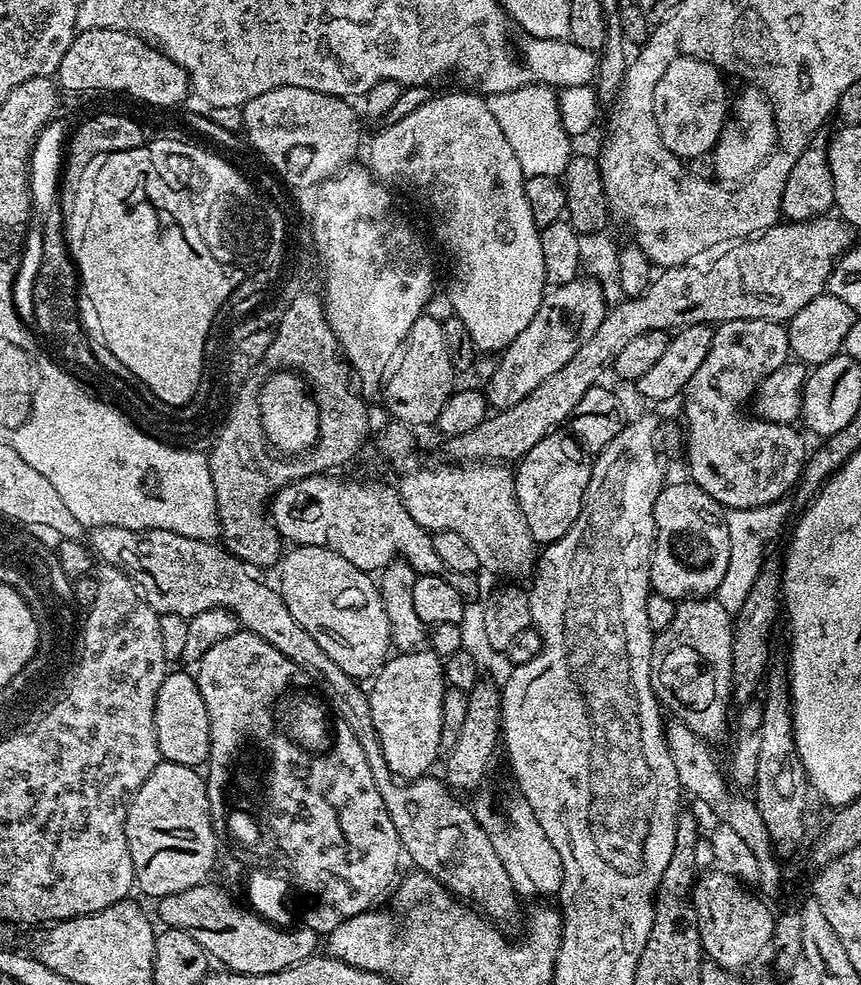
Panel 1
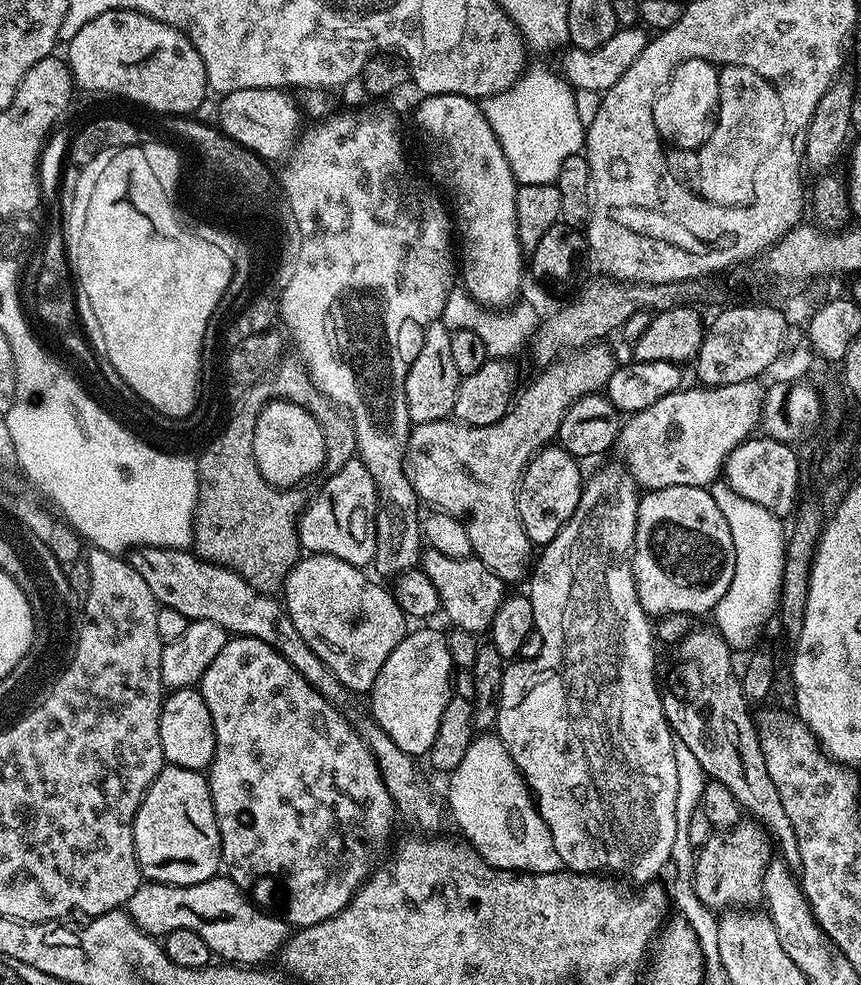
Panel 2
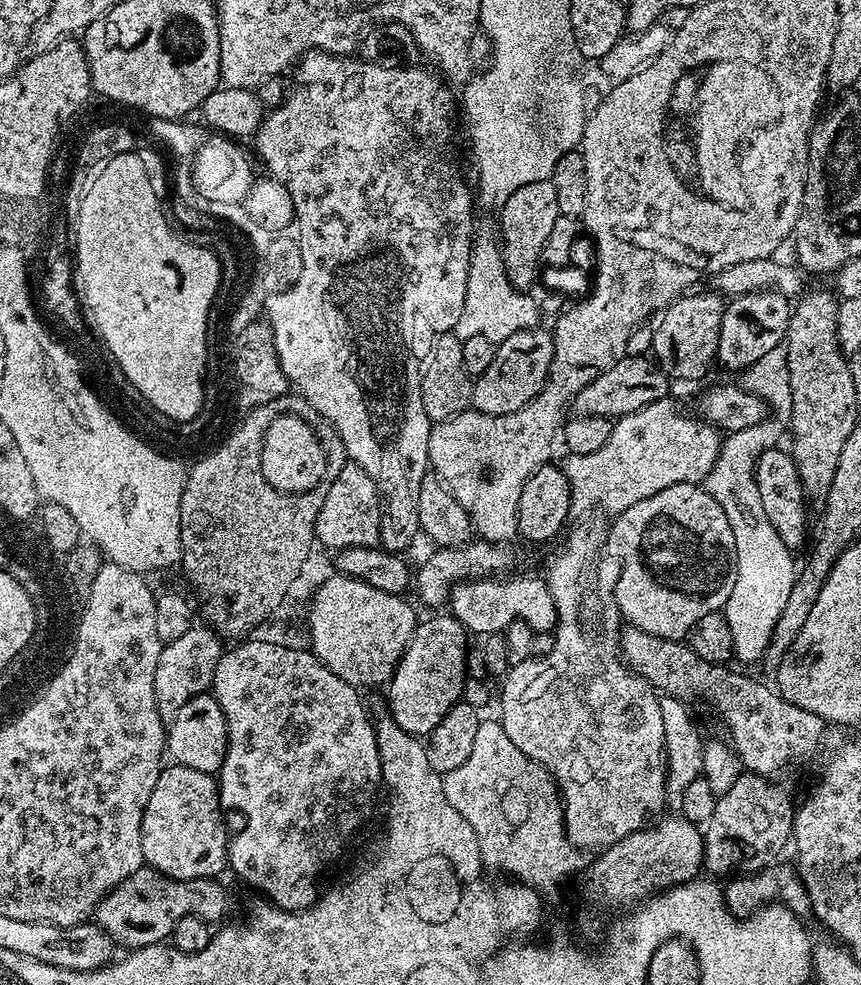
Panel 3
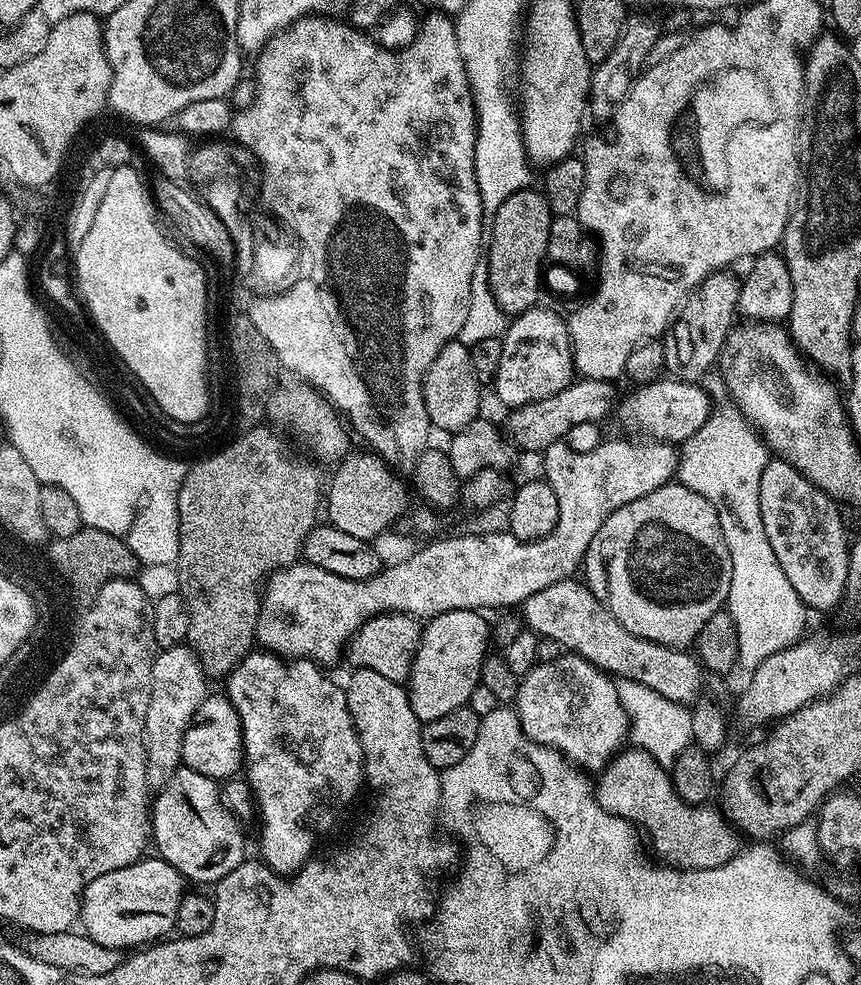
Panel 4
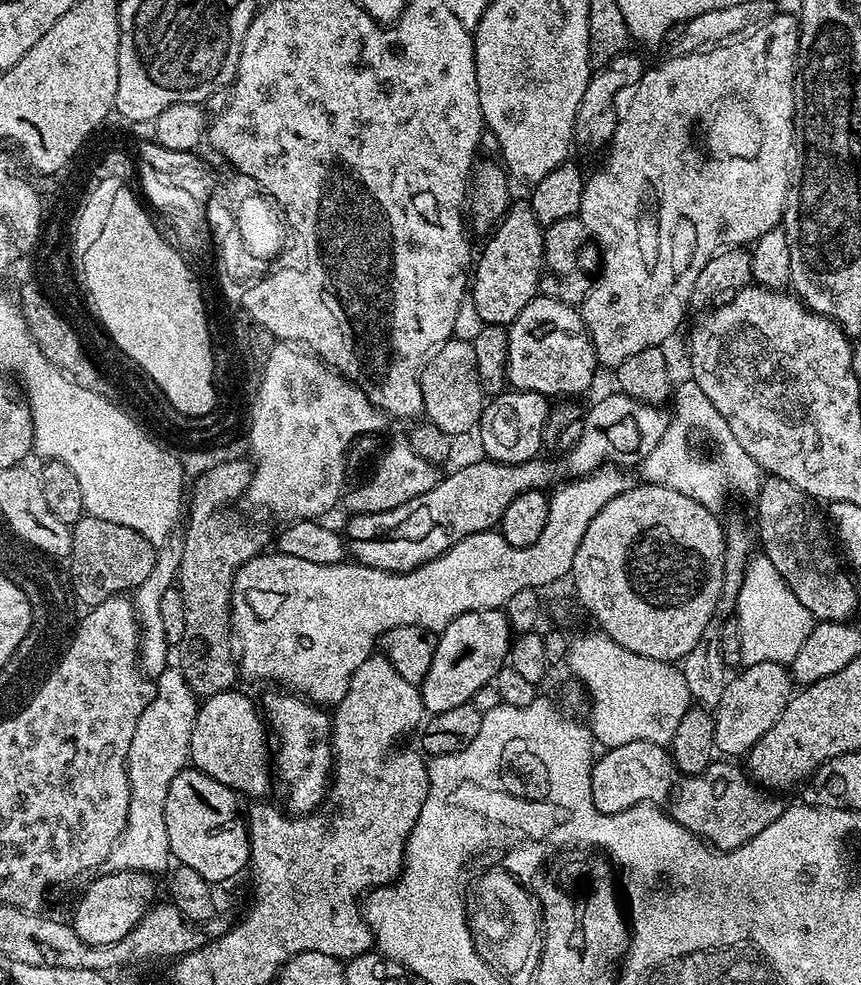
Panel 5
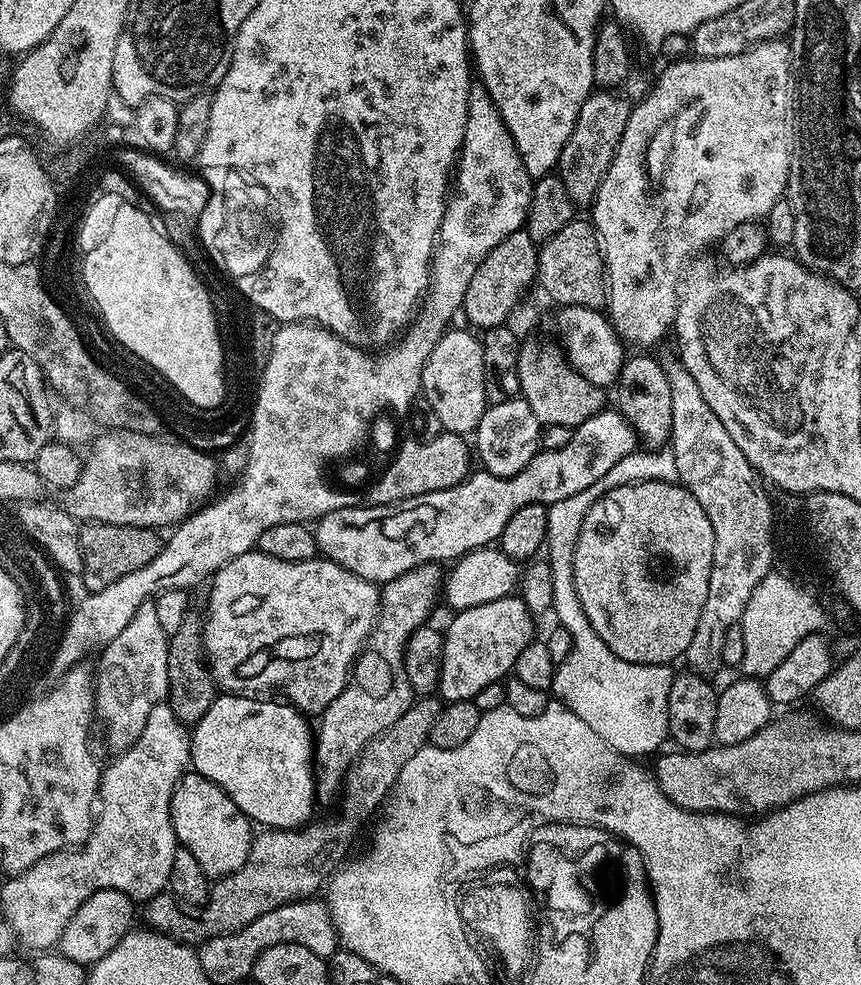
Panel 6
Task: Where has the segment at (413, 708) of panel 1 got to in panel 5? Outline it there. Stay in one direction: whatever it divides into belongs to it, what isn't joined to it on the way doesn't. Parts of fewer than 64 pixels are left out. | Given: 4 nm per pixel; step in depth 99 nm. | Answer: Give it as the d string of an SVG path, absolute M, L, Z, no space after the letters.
M501 609L467 612L454 618L454 622L450 622L450 626L439 633L428 673L418 685L425 713L454 710L454 706L475 701L475 696L487 684L489 687L495 681L500 668L505 666L513 639L513 628Z

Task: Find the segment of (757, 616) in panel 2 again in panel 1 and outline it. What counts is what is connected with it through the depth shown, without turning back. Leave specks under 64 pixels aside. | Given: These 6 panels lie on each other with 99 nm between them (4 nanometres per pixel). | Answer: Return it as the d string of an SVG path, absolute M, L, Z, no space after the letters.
M787 503L767 504L765 508L730 508L725 511L726 526L730 534L730 566L726 566L726 574L716 587L714 598L727 612L737 613L746 601L756 579L765 571L764 551L768 543L779 534L788 520L790 508Z

